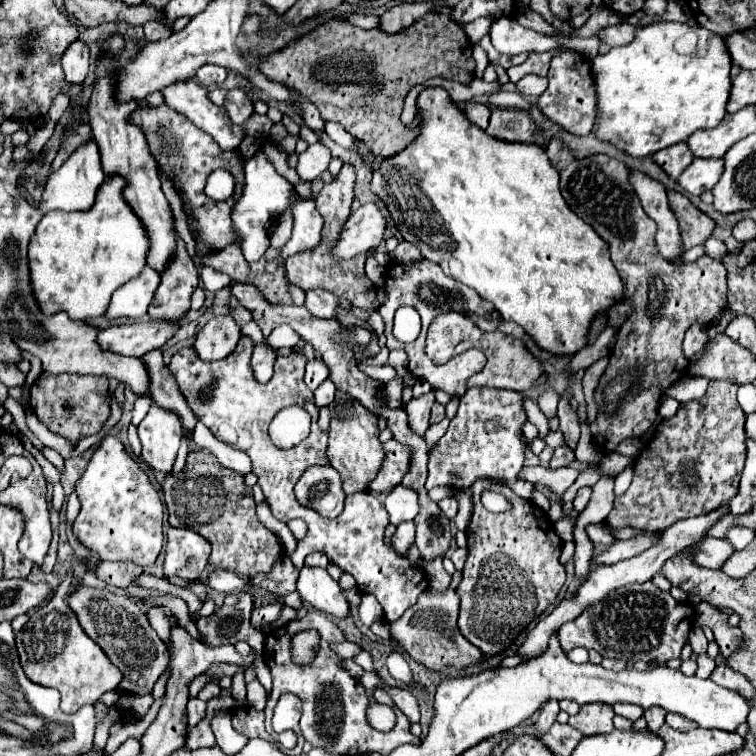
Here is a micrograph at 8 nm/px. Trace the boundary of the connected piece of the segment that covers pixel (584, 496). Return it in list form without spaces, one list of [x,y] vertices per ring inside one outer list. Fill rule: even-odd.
[[[580,488],[578,490],[578,494],[576,494],[576,498],[574,498],[574,516],[576,514],[580,514],[584,508],[586,508],[586,504],[588,504],[588,500],[590,500],[590,494],[592,494],[592,488]]]

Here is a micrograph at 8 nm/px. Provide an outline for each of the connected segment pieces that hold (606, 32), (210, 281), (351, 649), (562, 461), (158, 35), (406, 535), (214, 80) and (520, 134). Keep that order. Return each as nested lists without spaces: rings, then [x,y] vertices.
[[[620,22],[614,26],[604,26],[596,32],[596,36],[600,38],[600,55],[608,53],[612,46],[622,46],[628,44],[634,38],[636,28],[630,26],[628,22]]]
[[[203,265],[200,277],[204,283],[205,289],[213,293],[228,287],[231,283],[231,278],[227,274],[206,265]]]
[[[338,642],[334,646],[330,646],[332,650],[336,650],[338,656],[356,656],[360,652],[360,646],[352,644],[352,642]]]
[[[558,446],[558,448],[554,450],[552,460],[550,460],[550,468],[552,468],[552,470],[564,468],[564,466],[568,466],[572,460],[574,460],[574,452],[572,452],[568,446]]]
[[[146,22],[144,32],[146,32],[146,40],[162,40],[172,34],[172,28],[162,26],[160,22]]]
[[[402,522],[398,528],[396,528],[396,534],[392,538],[392,546],[398,548],[400,554],[406,554],[410,544],[414,542],[414,522]]]
[[[202,66],[196,72],[198,82],[202,86],[206,86],[206,88],[218,88],[218,86],[222,86],[222,82],[226,80],[226,76],[228,76],[228,70],[220,68],[220,66]]]
[[[494,108],[490,116],[490,126],[486,128],[488,136],[494,136],[504,142],[528,142],[534,132],[534,122],[526,112]]]

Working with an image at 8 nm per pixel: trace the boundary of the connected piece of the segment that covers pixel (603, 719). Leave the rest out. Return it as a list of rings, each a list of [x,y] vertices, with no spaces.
[[[586,704],[580,708],[576,716],[570,716],[568,724],[580,730],[584,736],[594,736],[594,734],[608,734],[614,730],[612,724],[614,710],[612,706],[606,704]]]

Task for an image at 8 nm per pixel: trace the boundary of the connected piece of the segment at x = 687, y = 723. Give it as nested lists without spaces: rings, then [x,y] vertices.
[[[668,714],[666,716],[666,724],[670,724],[672,728],[676,728],[676,730],[692,730],[692,728],[698,728],[698,724],[696,722],[692,722],[692,720],[688,720],[688,718],[682,718],[682,716],[678,716],[678,714]]]

